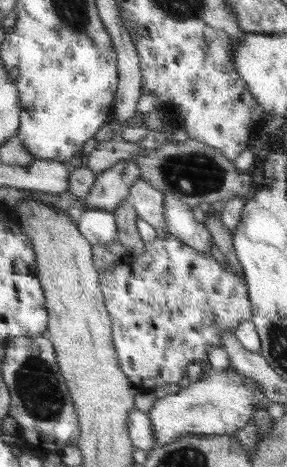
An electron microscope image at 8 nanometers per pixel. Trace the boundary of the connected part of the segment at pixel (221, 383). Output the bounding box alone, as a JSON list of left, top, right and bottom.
[147,369,271,448]

